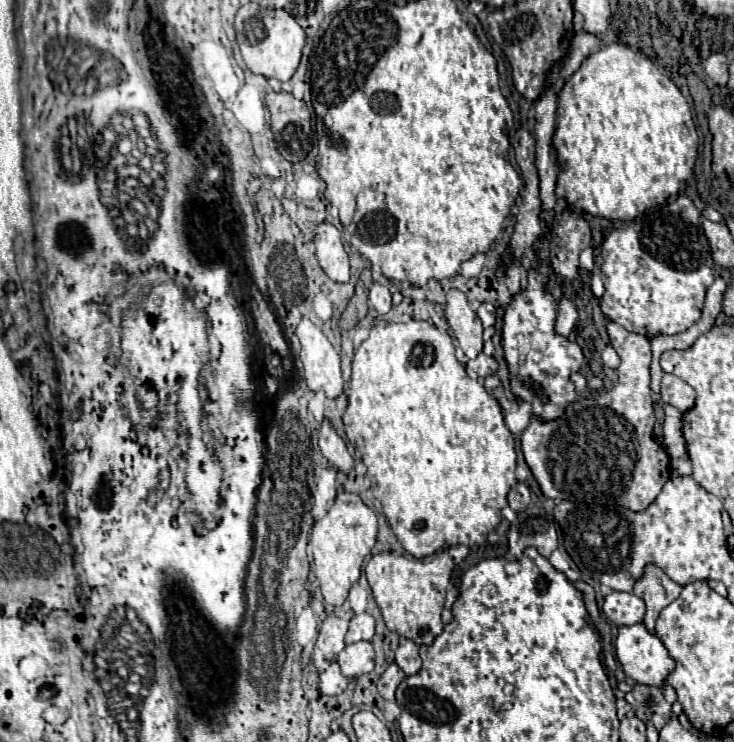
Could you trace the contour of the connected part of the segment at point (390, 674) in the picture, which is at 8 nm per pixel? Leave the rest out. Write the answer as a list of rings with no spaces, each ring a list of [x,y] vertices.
[[[393,662],[393,664],[381,674],[381,678],[379,678],[379,682],[377,682],[379,694],[381,694],[385,700],[395,700],[395,688],[397,688],[397,684],[399,684],[403,678],[405,678],[403,670]]]

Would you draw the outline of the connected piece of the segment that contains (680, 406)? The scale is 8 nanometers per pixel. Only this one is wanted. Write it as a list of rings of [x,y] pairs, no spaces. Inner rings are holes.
[[[665,374],[661,382],[661,398],[679,412],[687,412],[695,404],[695,390],[675,374]]]

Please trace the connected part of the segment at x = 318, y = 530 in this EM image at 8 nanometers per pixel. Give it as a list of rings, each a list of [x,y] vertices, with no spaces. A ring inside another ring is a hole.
[[[339,492],[335,504],[329,508],[325,518],[317,520],[309,538],[311,556],[313,556],[313,574],[321,584],[325,600],[333,606],[339,606],[347,600],[349,588],[359,580],[361,564],[365,556],[375,546],[377,538],[377,516],[371,508],[363,504],[357,494]]]

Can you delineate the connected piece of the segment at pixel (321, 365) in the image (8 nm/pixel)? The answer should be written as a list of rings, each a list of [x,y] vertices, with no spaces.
[[[303,318],[297,326],[301,342],[301,362],[305,368],[307,388],[313,392],[323,390],[327,398],[343,394],[343,378],[339,368],[339,354],[333,350],[325,334],[309,320]]]

